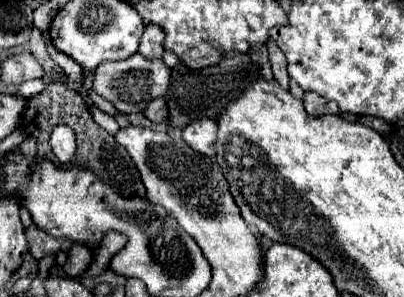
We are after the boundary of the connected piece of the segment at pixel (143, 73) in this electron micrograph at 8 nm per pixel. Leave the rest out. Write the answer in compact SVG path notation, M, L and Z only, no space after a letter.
M132 55L124 61L104 61L94 71L94 89L98 95L102 95L106 101L110 101L120 113L142 113L146 105L162 97L170 83L170 69L164 65L162 59L146 59L142 55Z

